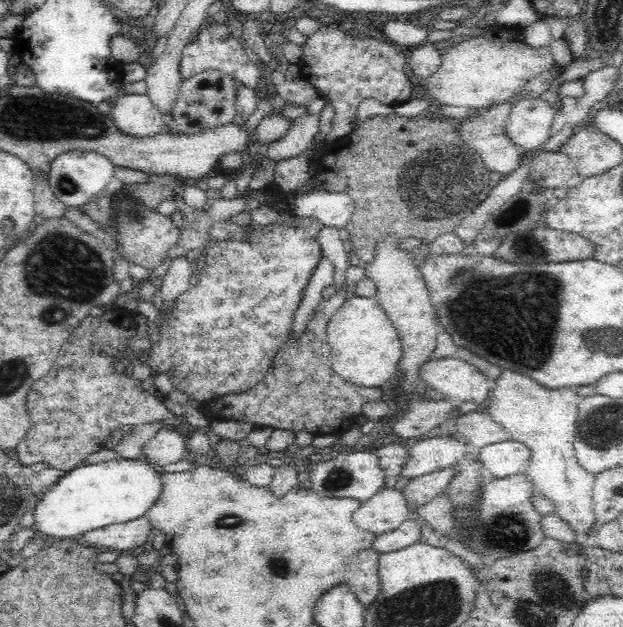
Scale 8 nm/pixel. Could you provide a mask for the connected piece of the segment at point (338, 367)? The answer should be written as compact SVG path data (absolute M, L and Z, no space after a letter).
M350 296L336 311L326 326L327 339L332 348L334 370L352 385L380 387L396 373L402 356L402 345L396 327L375 298Z

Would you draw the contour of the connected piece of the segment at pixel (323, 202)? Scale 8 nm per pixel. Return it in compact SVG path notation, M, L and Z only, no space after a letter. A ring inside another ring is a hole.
M312 190L295 197L294 213L301 218L312 217L323 227L340 230L351 218L352 209L352 197L335 191Z

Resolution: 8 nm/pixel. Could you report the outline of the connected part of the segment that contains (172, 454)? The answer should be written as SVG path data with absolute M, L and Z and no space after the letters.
M162 427L152 438L145 442L140 457L153 466L161 469L166 464L184 460L186 442L184 436L174 428Z

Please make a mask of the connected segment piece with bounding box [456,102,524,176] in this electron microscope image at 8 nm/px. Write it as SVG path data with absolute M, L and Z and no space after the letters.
M500 103L488 107L486 112L476 118L461 120L456 124L463 144L477 152L489 171L498 172L501 176L508 176L512 170L516 170L524 154L524 151L516 146L504 131L504 122L512 107L512 103Z

